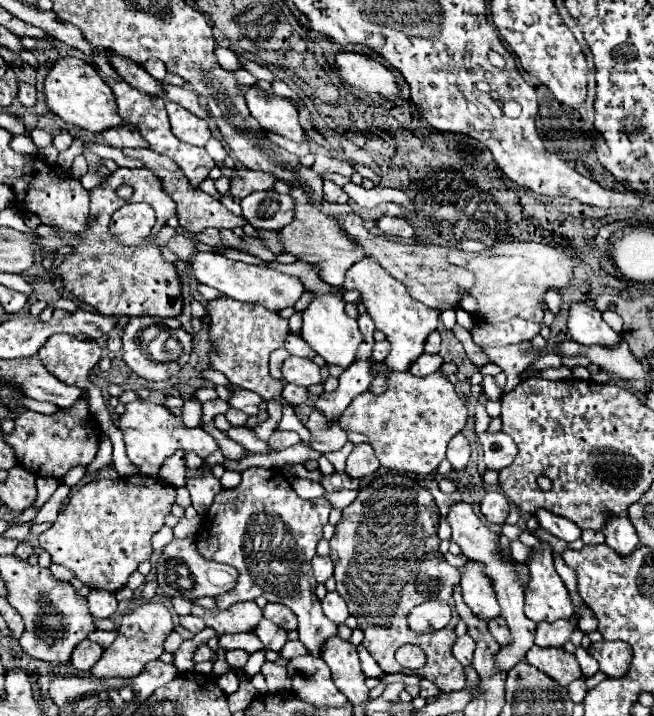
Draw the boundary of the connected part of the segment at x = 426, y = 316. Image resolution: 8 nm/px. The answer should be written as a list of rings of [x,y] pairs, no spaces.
[[[363,258],[357,264],[353,264],[343,282],[345,290],[357,288],[361,292],[361,300],[367,306],[367,312],[371,314],[377,330],[381,330],[387,336],[387,342],[391,344],[391,354],[387,356],[387,366],[397,372],[407,372],[409,364],[423,354],[423,346],[431,332],[437,330],[441,311],[437,308],[430,308],[421,304],[419,300],[411,298],[409,290],[395,280],[377,260]]]

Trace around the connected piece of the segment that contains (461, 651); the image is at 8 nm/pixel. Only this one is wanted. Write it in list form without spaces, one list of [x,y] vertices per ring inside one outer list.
[[[469,634],[459,636],[457,642],[453,644],[453,656],[461,662],[461,666],[469,666],[473,662],[473,652],[475,652],[475,640]]]

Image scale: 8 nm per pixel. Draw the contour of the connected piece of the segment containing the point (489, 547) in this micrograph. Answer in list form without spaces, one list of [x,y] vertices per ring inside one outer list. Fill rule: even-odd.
[[[459,502],[455,506],[451,506],[451,512],[449,512],[449,524],[453,528],[453,542],[461,548],[461,552],[469,558],[469,560],[475,560],[479,564],[485,566],[485,576],[491,580],[493,584],[493,590],[497,594],[497,602],[501,606],[501,616],[505,618],[509,630],[511,630],[511,638],[513,638],[513,644],[507,648],[501,648],[499,654],[495,656],[497,658],[497,668],[513,668],[513,664],[521,662],[525,658],[525,652],[533,646],[533,636],[535,636],[535,630],[537,630],[537,624],[533,620],[529,620],[523,612],[523,584],[521,580],[517,580],[517,572],[513,570],[513,564],[515,560],[511,556],[503,556],[497,548],[497,534],[491,532],[481,520],[479,516],[473,512],[473,508],[467,504],[467,502]]]

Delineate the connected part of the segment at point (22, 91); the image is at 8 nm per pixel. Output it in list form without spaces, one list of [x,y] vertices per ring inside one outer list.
[[[19,84],[19,94],[17,94],[19,102],[27,108],[35,106],[37,102],[37,92],[35,92],[35,86],[29,86],[29,84]]]

